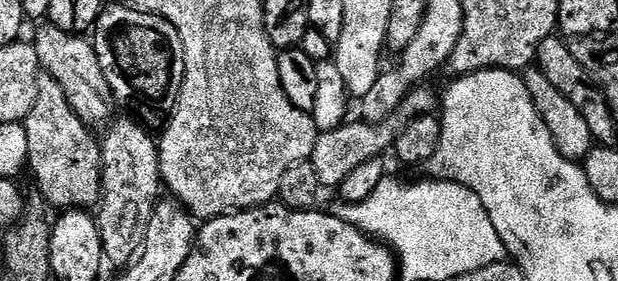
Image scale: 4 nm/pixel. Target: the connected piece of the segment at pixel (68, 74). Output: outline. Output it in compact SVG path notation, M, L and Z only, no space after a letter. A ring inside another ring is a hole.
M50 22L45 26L46 28L38 30L37 40L35 39L35 47L43 61L44 71L61 83L73 109L80 114L82 120L94 122L93 120L103 119L109 112L109 100L114 99L114 94L92 43L86 37L84 40L83 35L65 32Z

